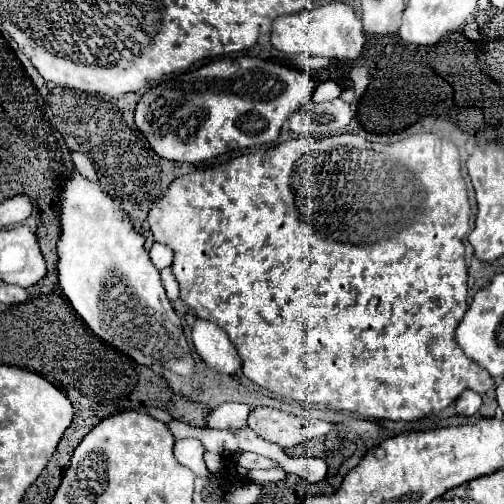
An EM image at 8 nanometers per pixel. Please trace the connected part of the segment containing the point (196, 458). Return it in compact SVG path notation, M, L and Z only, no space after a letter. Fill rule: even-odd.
M194 438L176 440L174 442L174 456L180 464L190 468L204 482L204 486L208 486L208 470L206 470L204 460L202 460L204 446L200 440L194 440Z

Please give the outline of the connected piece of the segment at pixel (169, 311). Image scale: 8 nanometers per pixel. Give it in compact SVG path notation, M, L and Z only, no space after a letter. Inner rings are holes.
M74 172L60 190L60 242L58 242L58 284L62 294L76 310L76 314L86 322L86 326L100 336L104 342L130 356L138 364L160 364L180 376L194 378L194 360L190 356L190 346L182 332L180 318L170 306L164 286L160 282L158 270L152 266L148 252L144 250L144 236L138 234L124 210L118 210L112 198L100 188L98 182L90 182L78 172Z

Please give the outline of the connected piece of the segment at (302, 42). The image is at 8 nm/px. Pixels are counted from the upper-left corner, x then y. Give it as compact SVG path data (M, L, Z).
M332 2L326 6L304 8L296 14L276 18L272 24L270 42L276 50L286 54L312 54L336 60L354 60L358 58L366 38L362 30L362 20L354 14L354 10L348 4Z

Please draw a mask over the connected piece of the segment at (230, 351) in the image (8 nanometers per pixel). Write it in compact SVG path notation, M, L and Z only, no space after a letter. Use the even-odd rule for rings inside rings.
M196 320L196 324L192 324L192 344L206 366L218 374L232 376L242 366L242 360L228 334L210 320Z

